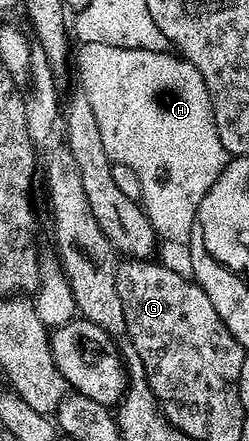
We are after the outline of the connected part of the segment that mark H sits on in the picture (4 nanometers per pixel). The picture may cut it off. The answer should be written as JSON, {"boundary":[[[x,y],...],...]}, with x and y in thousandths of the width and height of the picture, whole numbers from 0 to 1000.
{"boundary":[[[422,95],[321,98],[317,107],[317,181],[325,206],[357,227],[373,245],[378,265],[390,268],[394,293],[406,299],[406,322],[430,342],[442,365],[518,376],[534,395],[550,395],[550,413],[566,413],[566,465],[578,485],[594,490],[606,517],[627,537],[655,549],[727,549],[747,556],[767,540],[767,524],[783,510],[791,467],[807,449],[839,431],[888,395],[888,385],[916,367],[904,331],[888,331],[888,313],[871,304],[871,277],[855,277],[855,231],[839,222],[839,204],[823,195],[823,177],[807,177],[807,159],[699,116],[635,118],[631,113],[550,113],[546,109],[490,109],[486,104],[422,104]]]}

